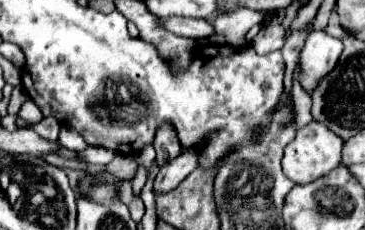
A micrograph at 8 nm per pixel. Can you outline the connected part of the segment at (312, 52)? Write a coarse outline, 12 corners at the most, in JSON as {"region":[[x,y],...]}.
{"region":[[317,30],[301,52],[299,84],[311,94],[337,66],[343,44]]}

